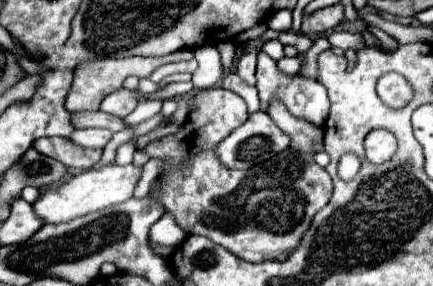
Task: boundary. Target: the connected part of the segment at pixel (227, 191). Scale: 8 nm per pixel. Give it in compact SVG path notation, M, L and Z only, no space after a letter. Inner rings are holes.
M221 87L197 93L193 101L195 109L187 117L191 119L191 133L187 121L175 135L167 135L145 147L145 153L151 159L165 161L151 197L175 217L177 225L187 235L209 237L237 257L253 263L265 259L285 259L295 249L301 235L309 229L313 215L331 199L331 177L313 161L313 143L323 141L323 131L309 125L309 121L293 117L281 101L273 101L267 113L279 129L291 137L291 147L249 171L233 171L219 163L215 147L221 139L225 139L225 135L247 121L245 101Z

